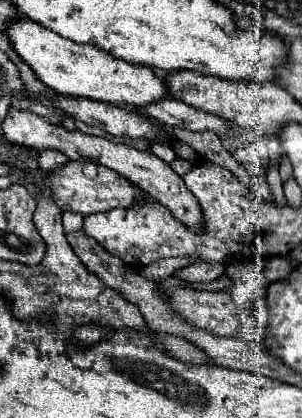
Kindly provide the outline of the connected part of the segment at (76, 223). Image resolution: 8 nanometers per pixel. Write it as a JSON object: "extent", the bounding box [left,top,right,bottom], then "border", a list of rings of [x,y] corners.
{"extent":[62,210,82,230],"border":[[[68,210],[68,212],[64,212],[64,216],[62,216],[62,224],[64,224],[64,230],[80,230],[82,228],[82,214],[78,214],[78,212],[72,212],[72,210]]]}

